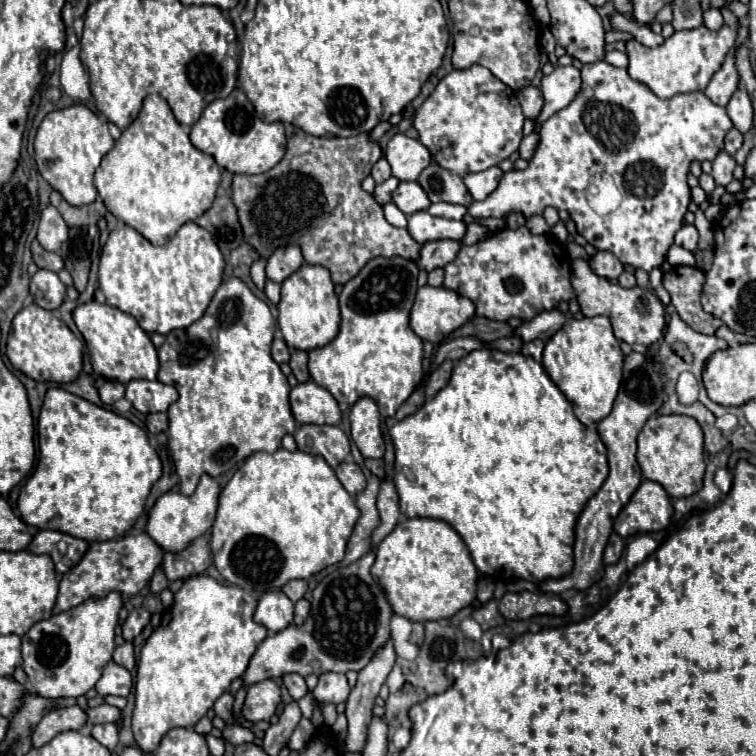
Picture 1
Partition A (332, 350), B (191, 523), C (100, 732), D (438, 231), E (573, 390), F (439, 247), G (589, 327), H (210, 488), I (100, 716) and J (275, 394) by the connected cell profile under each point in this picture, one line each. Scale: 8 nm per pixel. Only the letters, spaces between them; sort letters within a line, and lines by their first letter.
A
B H
C
D
E G
F
I
J

